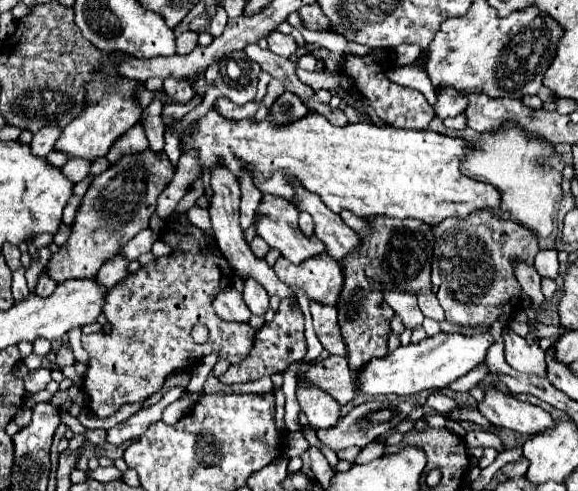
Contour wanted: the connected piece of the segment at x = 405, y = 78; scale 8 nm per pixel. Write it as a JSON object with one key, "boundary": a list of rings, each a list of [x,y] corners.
{"boundary":[[[419,57],[413,65],[405,65],[405,67],[395,67],[391,65],[387,75],[397,83],[397,85],[403,85],[403,87],[411,87],[411,89],[417,89],[421,91],[429,101],[431,107],[435,107],[435,89],[425,73],[425,57]]]}

